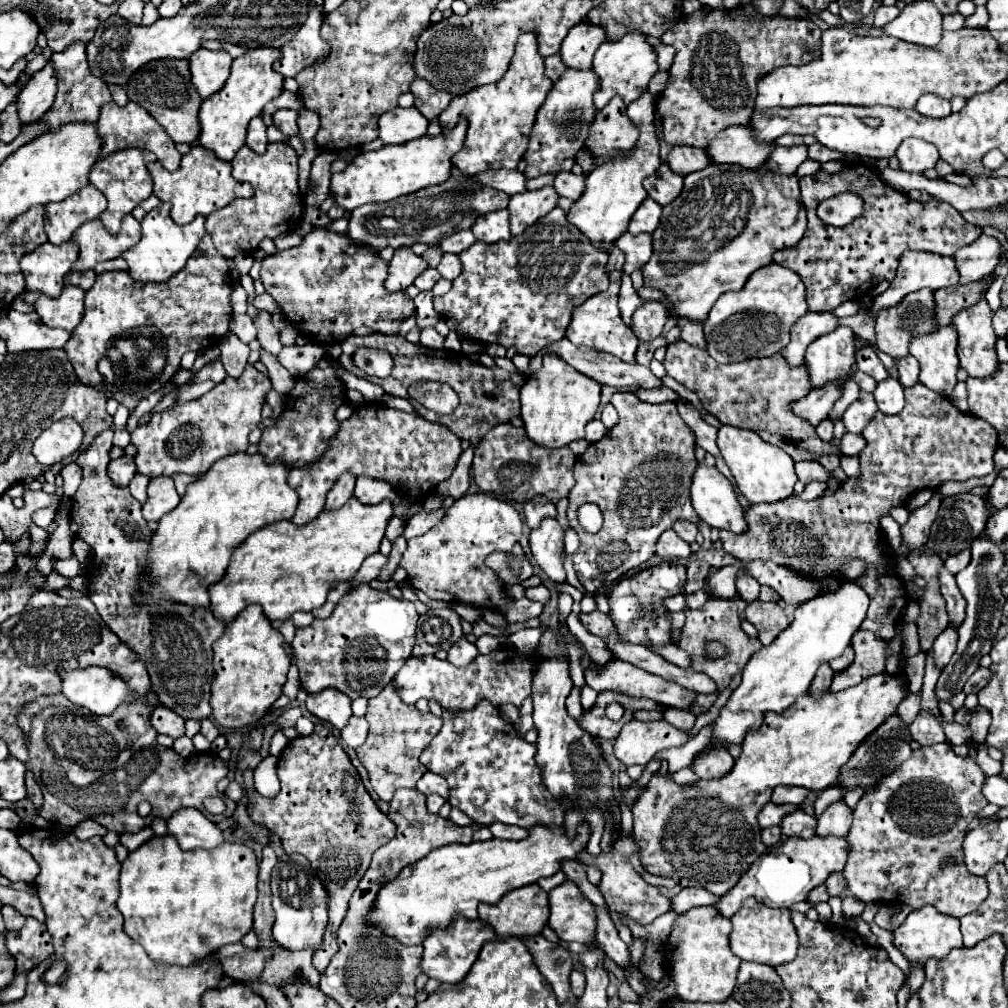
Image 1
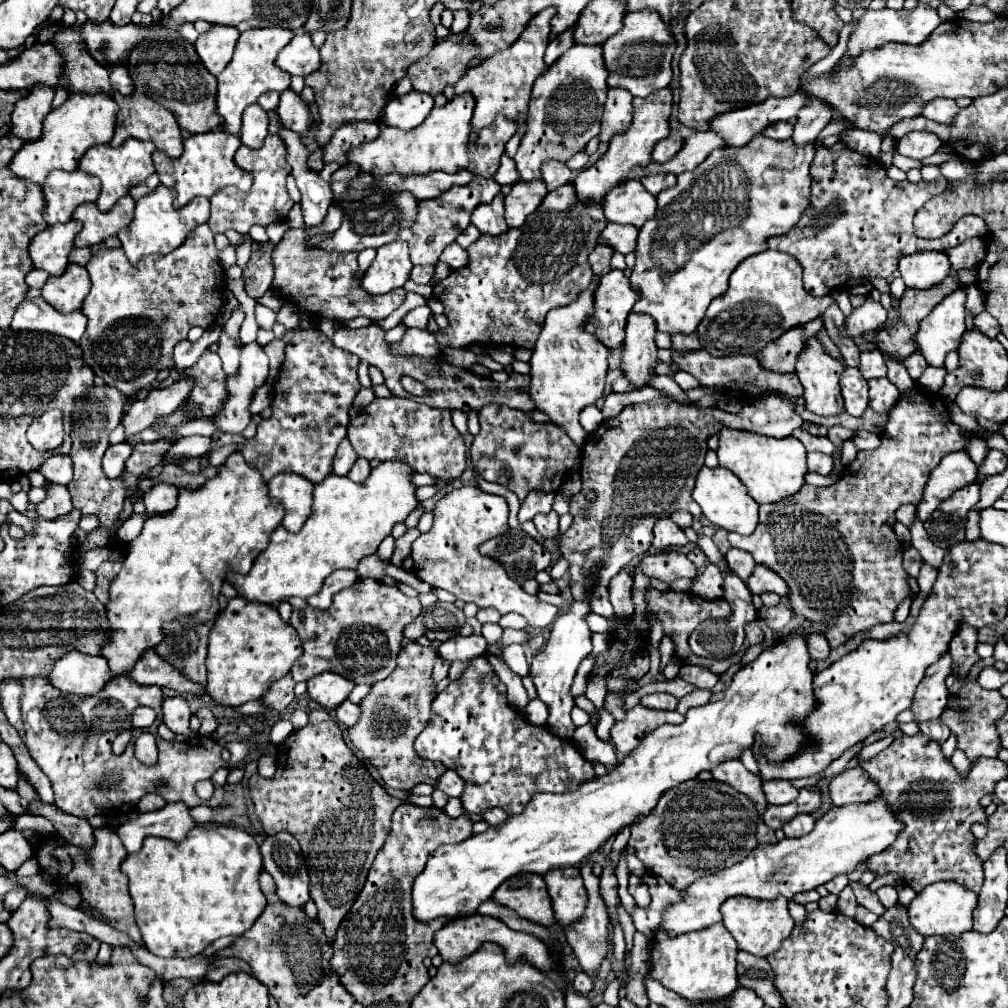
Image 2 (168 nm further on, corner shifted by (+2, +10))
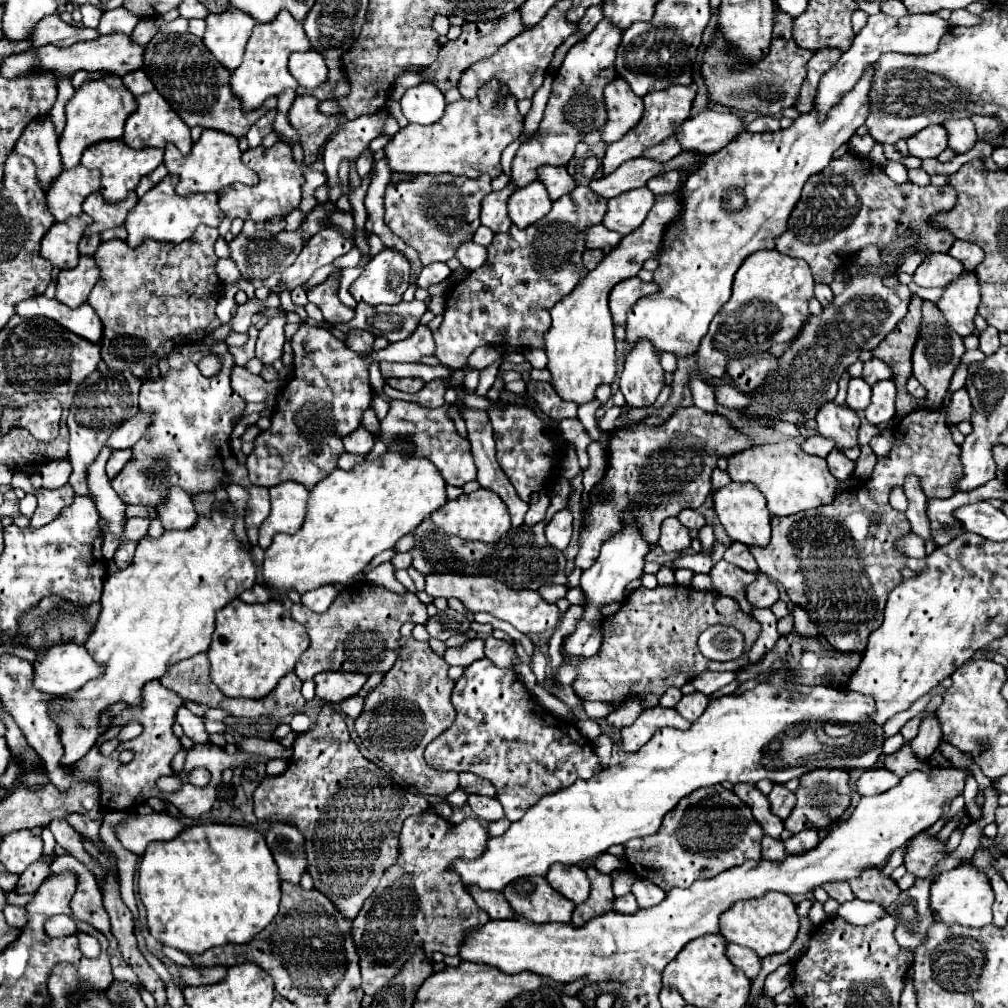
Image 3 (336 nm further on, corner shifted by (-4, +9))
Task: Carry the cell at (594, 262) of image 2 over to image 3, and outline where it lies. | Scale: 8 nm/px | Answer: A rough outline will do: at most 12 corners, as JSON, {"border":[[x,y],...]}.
{"border":[[587,250],[583,254],[587,270],[603,260],[603,250]]}

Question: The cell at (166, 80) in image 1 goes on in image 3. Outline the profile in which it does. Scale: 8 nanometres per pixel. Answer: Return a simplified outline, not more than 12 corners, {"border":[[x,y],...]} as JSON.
{"border":[[189,32],[155,34],[143,72],[189,128],[241,138],[231,72]]}

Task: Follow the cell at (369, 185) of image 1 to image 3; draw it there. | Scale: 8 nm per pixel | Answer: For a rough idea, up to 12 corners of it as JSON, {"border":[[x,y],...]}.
{"border":[[487,82],[383,148],[393,172],[501,174],[521,134],[515,98]]}

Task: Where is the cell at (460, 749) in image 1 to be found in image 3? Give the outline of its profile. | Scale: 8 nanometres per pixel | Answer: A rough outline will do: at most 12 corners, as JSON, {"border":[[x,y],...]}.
{"border":[[489,658],[425,748],[519,820],[601,772],[593,742]]}

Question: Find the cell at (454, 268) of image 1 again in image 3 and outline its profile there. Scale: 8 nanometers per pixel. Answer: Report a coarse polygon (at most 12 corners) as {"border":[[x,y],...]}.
{"border":[[475,242],[457,248],[455,258],[473,272],[485,262],[487,250]]}

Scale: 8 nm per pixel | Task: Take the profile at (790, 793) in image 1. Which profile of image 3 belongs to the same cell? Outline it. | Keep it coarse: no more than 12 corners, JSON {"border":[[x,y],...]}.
{"border":[[781,784],[769,792],[771,812],[785,820],[795,806],[795,792]]}

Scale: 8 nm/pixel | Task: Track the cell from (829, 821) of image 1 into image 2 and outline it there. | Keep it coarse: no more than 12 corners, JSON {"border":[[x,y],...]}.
{"border":[[851,767],[829,785],[833,805],[871,801],[879,785]]}

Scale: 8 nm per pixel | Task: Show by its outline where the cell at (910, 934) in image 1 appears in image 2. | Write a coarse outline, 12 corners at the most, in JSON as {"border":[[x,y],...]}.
{"border":[[955,881],[925,887],[909,905],[929,935],[973,929],[979,895]]}

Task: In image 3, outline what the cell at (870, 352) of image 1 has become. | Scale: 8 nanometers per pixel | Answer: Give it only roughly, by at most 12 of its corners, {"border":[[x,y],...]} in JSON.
{"border":[[879,358],[865,362],[863,380],[893,378],[891,368]]}

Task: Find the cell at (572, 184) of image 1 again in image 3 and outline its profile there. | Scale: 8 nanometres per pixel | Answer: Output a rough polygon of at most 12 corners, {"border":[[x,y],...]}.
{"border":[[541,166],[539,180],[551,200],[575,188],[565,166]]}

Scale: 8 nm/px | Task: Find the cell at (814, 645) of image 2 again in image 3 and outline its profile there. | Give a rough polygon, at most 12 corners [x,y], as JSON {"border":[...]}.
{"border":[[799,606],[793,610],[795,632],[803,638],[817,638],[817,626]]}

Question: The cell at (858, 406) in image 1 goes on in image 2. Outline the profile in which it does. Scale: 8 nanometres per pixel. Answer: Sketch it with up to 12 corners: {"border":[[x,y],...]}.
{"border":[[859,369],[841,375],[845,409],[861,417],[867,409],[867,381]]}

